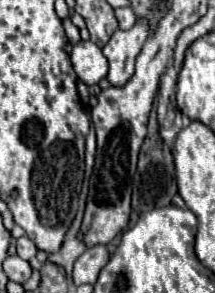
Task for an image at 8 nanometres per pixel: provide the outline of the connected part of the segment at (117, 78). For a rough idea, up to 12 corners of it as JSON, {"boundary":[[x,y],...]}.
{"boundary":[[148,22],[116,30],[102,48],[106,80],[124,86],[148,38]]}

